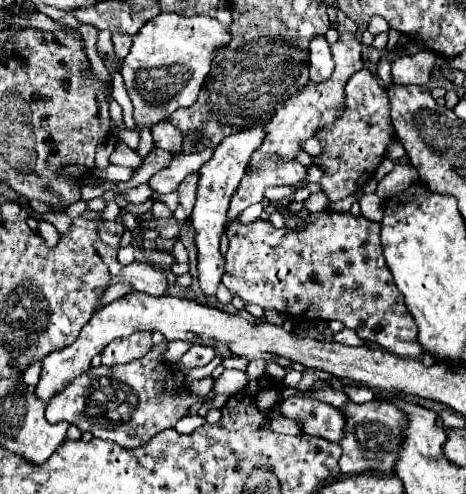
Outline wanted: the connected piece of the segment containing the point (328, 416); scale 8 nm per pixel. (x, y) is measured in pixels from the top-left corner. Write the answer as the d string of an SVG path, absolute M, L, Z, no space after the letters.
M288 397L282 401L282 415L300 425L302 433L328 441L342 439L342 415L338 409L308 397Z

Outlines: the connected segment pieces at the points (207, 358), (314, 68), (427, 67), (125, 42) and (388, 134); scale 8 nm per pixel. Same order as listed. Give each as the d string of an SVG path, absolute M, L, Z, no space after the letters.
M192 345L184 357L180 359L180 363L186 367L186 369L194 369L194 367L202 367L202 365L208 365L212 359L214 359L216 351L214 347L206 347L206 345Z
M314 35L314 39L308 45L308 51L310 51L308 57L310 81L314 83L326 81L334 71L334 61L330 59L330 45L326 43L324 35Z
M430 51L396 57L392 61L392 81L396 85L426 85L432 67L434 55L430 55Z
M112 35L112 41L116 45L116 51L120 55L120 59L124 59L132 47L132 37L130 35Z
M362 69L352 75L346 83L346 97L344 97L344 113L332 125L326 125L316 131L316 137L322 145L322 153L314 157L314 165L324 169L318 185L326 193L328 201L340 201L348 195L354 195L364 187L364 183L374 175L376 167L386 155L386 147L392 141L392 125L390 121L390 103L386 89L378 83L378 79L368 71Z

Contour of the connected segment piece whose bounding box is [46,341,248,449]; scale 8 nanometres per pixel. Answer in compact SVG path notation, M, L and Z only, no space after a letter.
M162 341L154 345L146 353L146 357L136 359L132 363L114 365L114 367L100 365L100 367L88 369L80 377L72 379L58 395L54 395L48 401L46 419L50 423L68 421L76 425L80 431L90 431L98 439L108 439L122 447L136 449L136 447L142 447L160 431L172 429L174 423L188 413L188 407L192 403L204 403L212 395L232 397L234 393L242 391L248 385L246 373L226 369L216 379L214 389L208 395L192 395L188 389L178 389L178 385L176 385L176 393L168 393L166 377L170 381L172 363L164 359L166 349L168 349L168 341Z

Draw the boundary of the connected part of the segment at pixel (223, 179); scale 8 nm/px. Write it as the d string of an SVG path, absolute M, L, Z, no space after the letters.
M254 125L240 133L226 137L216 147L214 157L206 165L202 165L202 169L198 171L200 181L198 181L198 195L196 195L196 205L194 205L192 217L194 217L196 247L198 247L198 281L206 295L216 295L216 287L218 287L218 283L222 279L222 271L224 271L224 257L220 253L220 237L228 225L228 219L226 219L228 203L230 203L242 175L246 173L252 153L256 151L256 147L262 145L264 135L266 135L264 125Z

